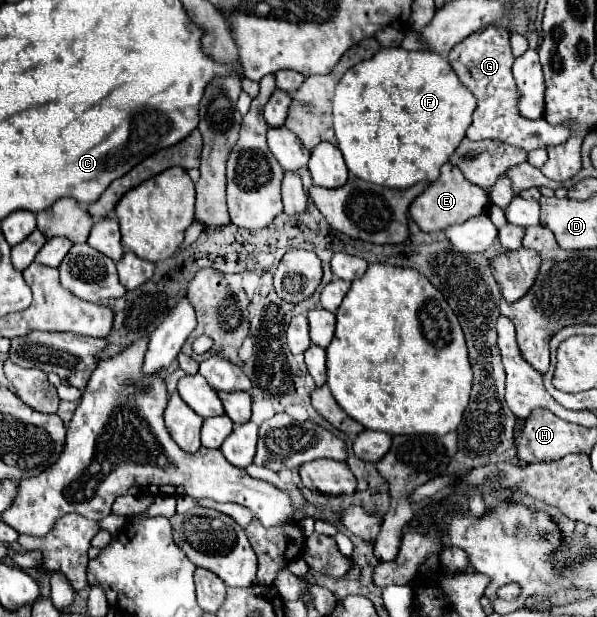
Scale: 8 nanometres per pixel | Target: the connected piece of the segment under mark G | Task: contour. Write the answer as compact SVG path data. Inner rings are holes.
M488 26L476 34L470 34L466 40L456 44L448 62L458 74L460 82L476 96L478 108L474 112L474 120L466 132L470 140L500 140L520 150L536 150L548 144L562 144L570 136L568 126L550 126L544 118L540 120L524 120L518 114L518 92L516 82L512 78L514 56L510 52L510 32L502 26Z

